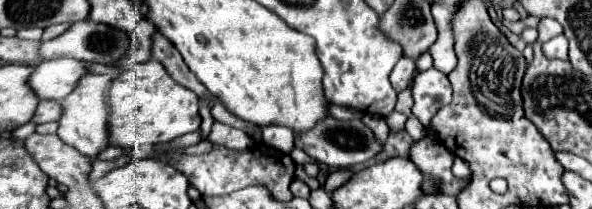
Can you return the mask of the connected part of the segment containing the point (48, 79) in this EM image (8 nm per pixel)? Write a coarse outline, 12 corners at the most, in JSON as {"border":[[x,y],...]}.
{"border":[[45,60],[29,84],[41,100],[71,94],[89,62]]}

